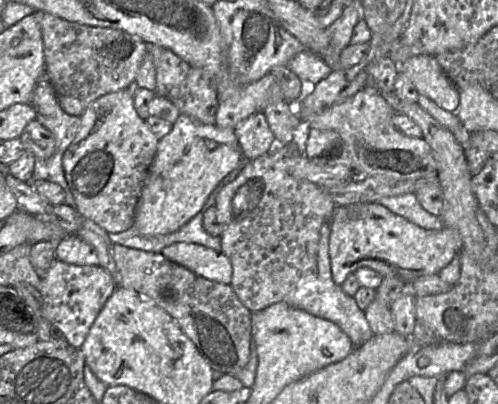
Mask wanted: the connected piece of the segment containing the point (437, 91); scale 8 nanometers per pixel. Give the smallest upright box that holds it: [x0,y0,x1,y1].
[397,54,460,113]

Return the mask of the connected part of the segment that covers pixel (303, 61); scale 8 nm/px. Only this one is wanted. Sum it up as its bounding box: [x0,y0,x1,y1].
[286,49,333,86]

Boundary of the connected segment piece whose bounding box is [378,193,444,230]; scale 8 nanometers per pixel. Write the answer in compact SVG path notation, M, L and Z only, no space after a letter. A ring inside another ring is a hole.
M414 193L383 197L378 203L424 229L439 230L444 226L440 217L421 206Z

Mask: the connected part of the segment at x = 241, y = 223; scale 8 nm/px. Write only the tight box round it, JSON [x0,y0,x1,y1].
[214,140,336,313]

